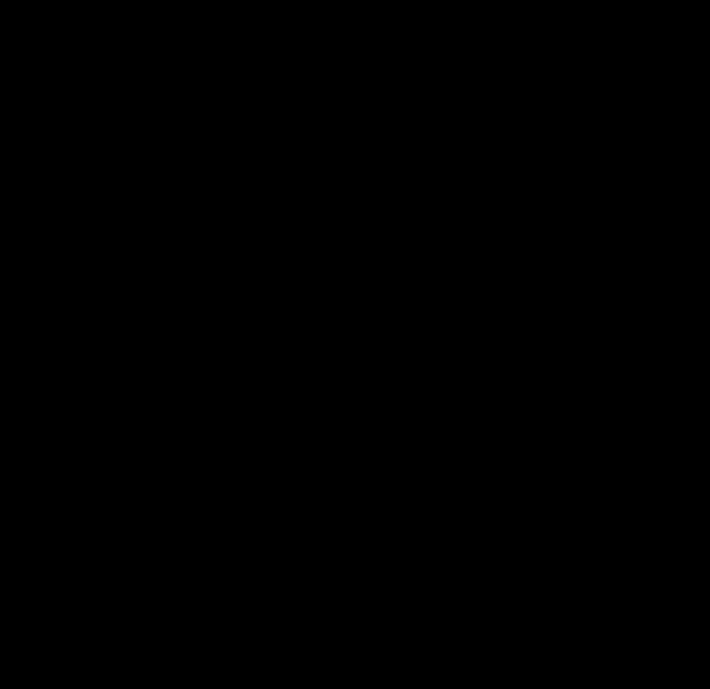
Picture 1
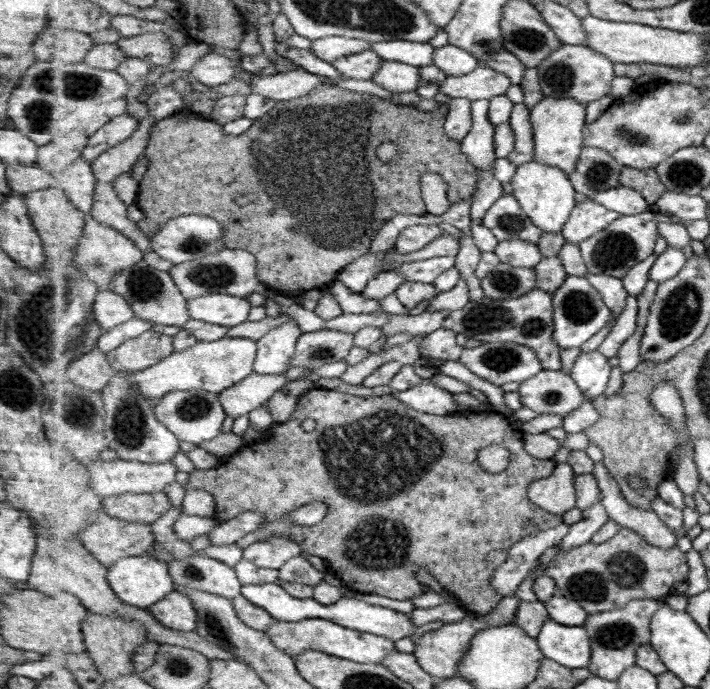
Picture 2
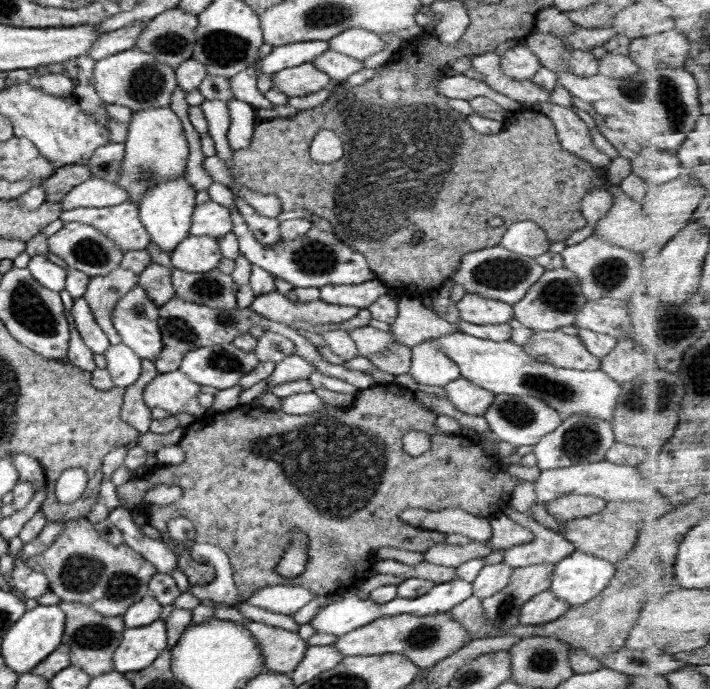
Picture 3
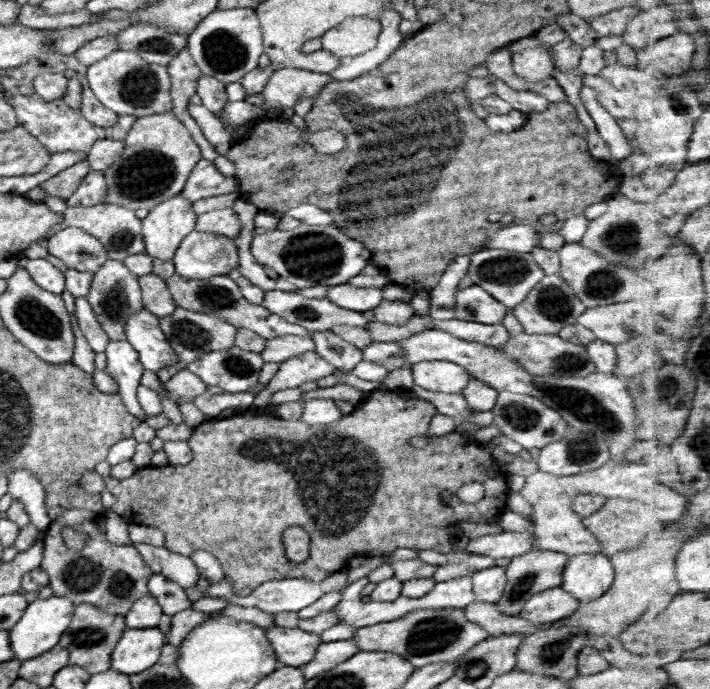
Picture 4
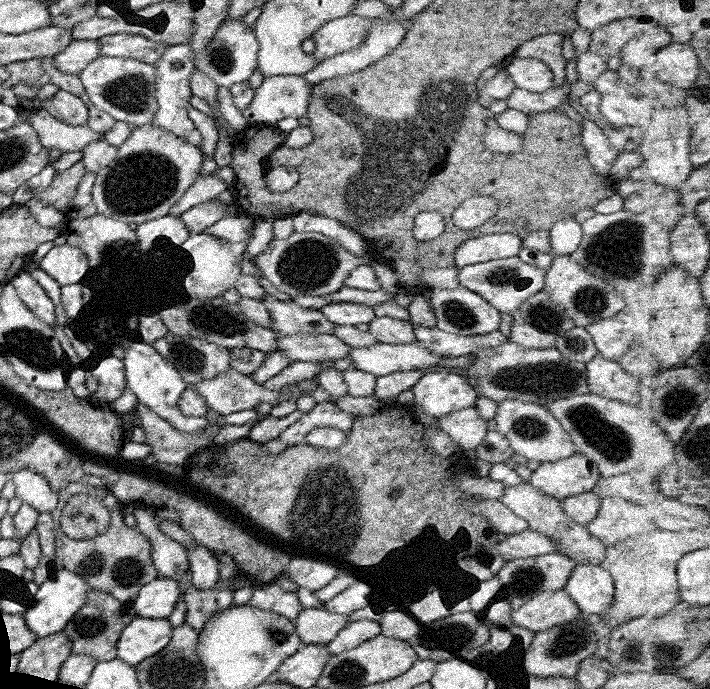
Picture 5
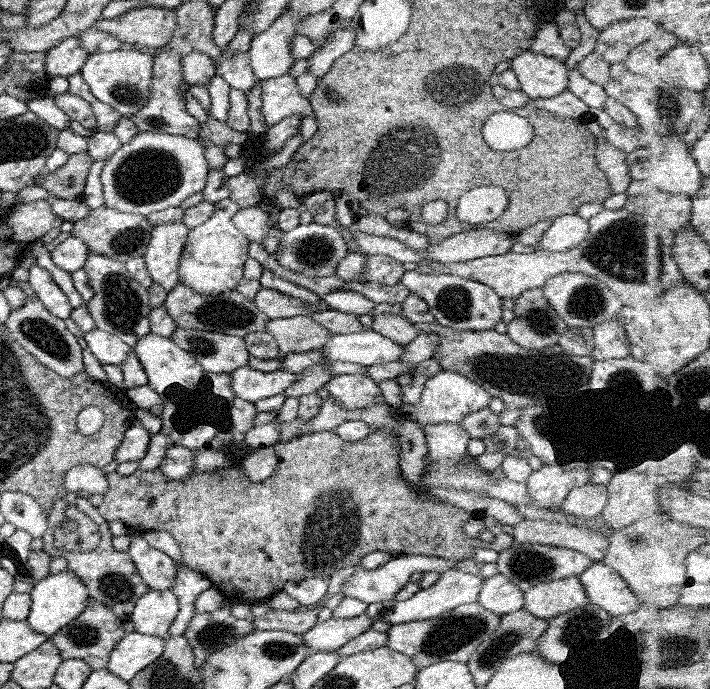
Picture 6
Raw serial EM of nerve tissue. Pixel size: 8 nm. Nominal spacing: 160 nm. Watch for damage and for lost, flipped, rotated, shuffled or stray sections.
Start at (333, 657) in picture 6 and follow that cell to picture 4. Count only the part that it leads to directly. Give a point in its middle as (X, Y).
(284, 688)

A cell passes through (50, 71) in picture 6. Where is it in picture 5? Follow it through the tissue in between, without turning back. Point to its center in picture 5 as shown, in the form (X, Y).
(79, 54)

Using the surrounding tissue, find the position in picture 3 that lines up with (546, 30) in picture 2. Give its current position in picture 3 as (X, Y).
(163, 30)

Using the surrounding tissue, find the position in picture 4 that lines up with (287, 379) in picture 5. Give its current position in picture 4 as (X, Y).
(296, 364)

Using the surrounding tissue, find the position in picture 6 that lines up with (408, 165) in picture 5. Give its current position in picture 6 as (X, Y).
(412, 158)

